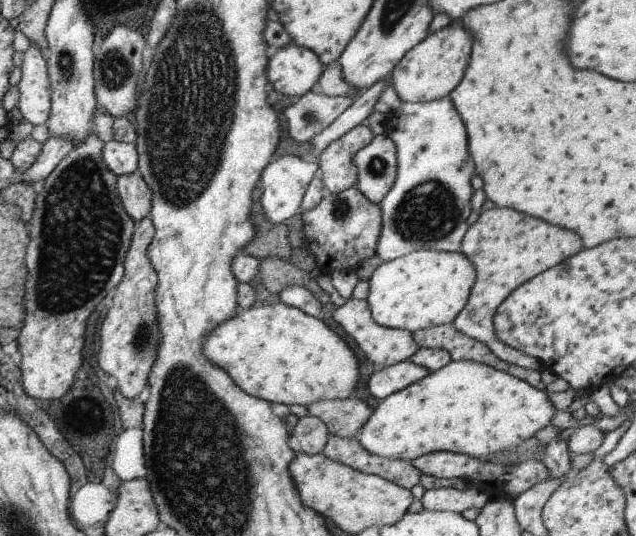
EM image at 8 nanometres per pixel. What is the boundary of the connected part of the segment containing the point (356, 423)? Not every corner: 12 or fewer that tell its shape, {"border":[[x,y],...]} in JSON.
{"border":[[362,399],[318,401],[308,415],[330,435],[356,437],[373,409]]}

